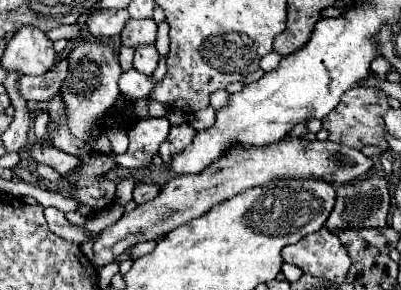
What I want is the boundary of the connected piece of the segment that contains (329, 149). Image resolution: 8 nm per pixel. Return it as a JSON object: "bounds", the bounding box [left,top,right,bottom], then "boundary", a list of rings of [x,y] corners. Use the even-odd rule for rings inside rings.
{"bounds":[45,136,373,266],"boundary":[[[285,136],[281,142],[275,142],[273,146],[253,146],[253,150],[245,150],[245,146],[233,146],[225,158],[217,158],[213,166],[207,166],[201,174],[183,174],[173,180],[169,180],[157,198],[153,198],[147,204],[137,206],[131,212],[125,212],[121,220],[117,220],[113,226],[105,228],[99,234],[91,234],[83,226],[71,224],[65,214],[57,208],[45,208],[45,218],[49,222],[51,232],[57,236],[71,240],[75,244],[93,242],[95,252],[95,264],[105,266],[113,262],[123,252],[131,250],[135,244],[145,240],[157,240],[165,236],[169,230],[175,230],[177,226],[183,226],[185,222],[191,222],[193,218],[199,218],[201,214],[209,212],[209,208],[227,202],[229,198],[255,188],[263,186],[271,180],[283,180],[283,178],[317,178],[333,184],[345,184],[349,180],[361,178],[369,172],[373,166],[371,158],[363,156],[359,150],[341,146],[337,142],[321,142],[317,138],[297,138],[297,136]]]}

